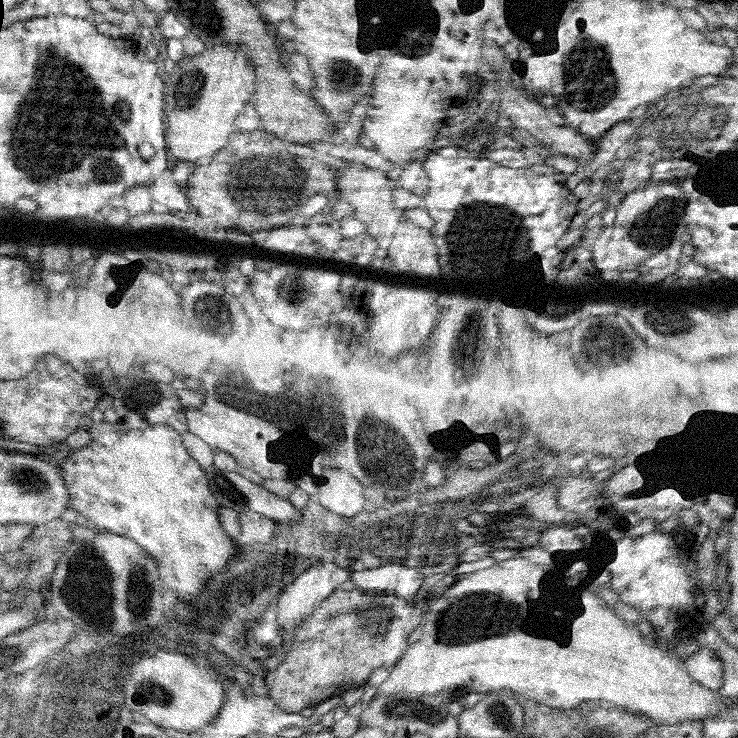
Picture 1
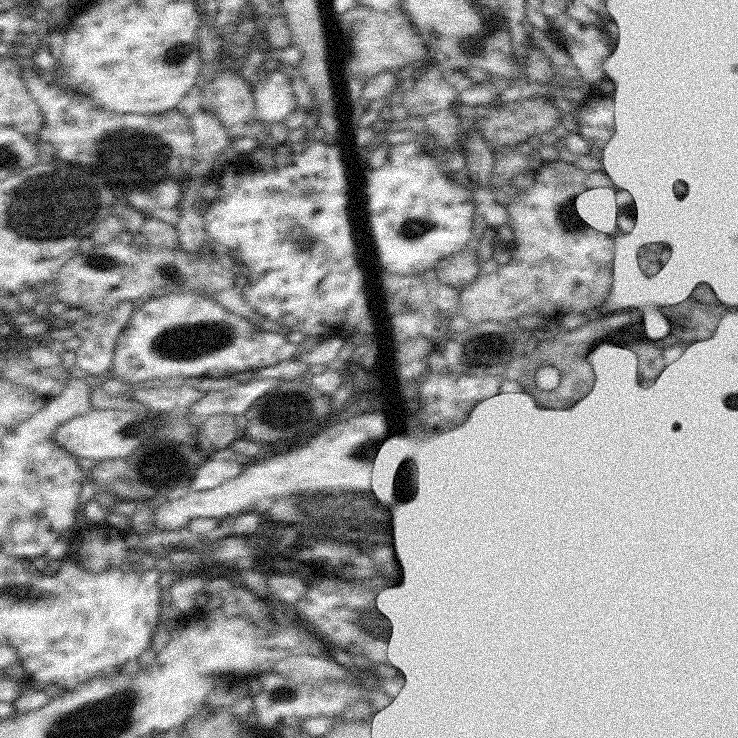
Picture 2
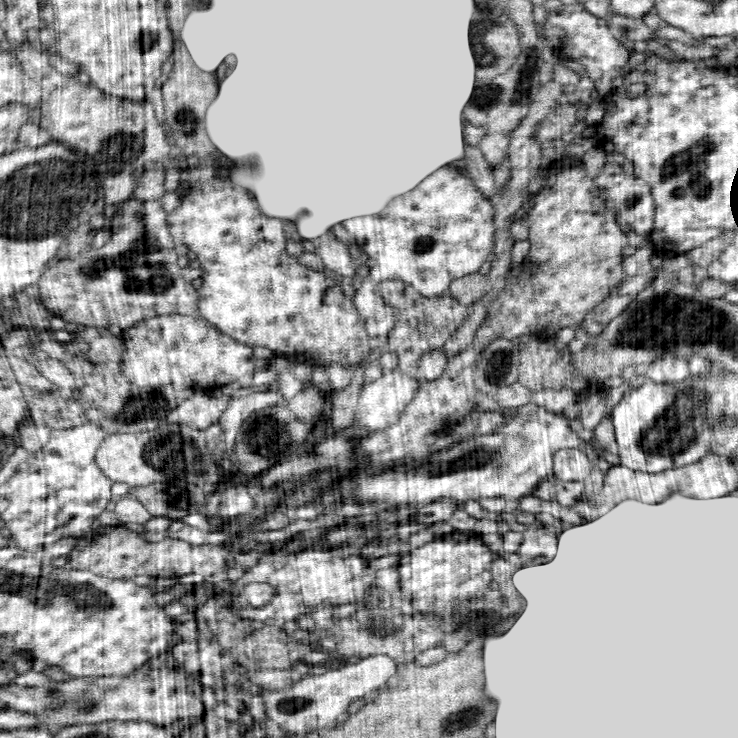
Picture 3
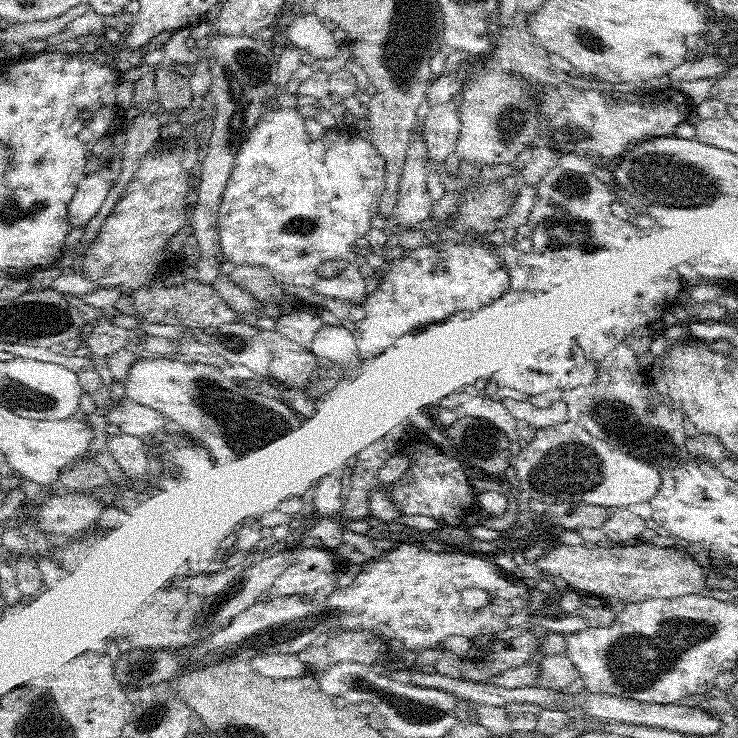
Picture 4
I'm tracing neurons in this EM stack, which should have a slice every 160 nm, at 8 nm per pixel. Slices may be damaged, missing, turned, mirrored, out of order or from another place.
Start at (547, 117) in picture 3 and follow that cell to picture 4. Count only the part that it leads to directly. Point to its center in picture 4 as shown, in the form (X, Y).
(172, 92)

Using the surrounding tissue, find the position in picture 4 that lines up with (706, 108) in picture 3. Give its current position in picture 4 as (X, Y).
(33, 92)

